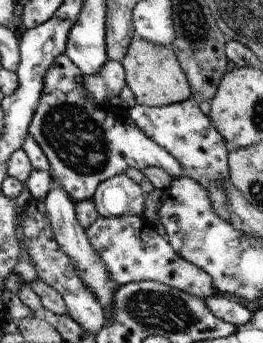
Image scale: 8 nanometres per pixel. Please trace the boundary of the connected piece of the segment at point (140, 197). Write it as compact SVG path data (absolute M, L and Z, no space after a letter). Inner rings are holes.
M118 174L97 187L92 201L102 217L143 216L145 198L140 185Z

